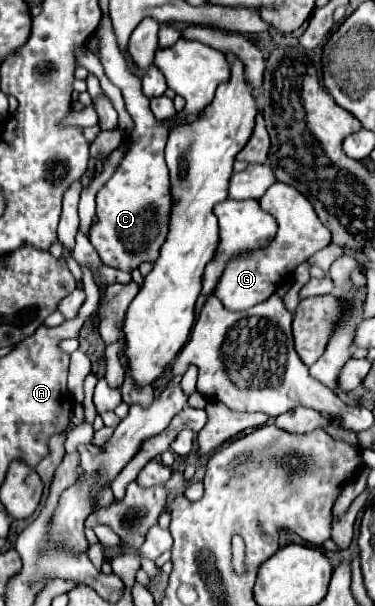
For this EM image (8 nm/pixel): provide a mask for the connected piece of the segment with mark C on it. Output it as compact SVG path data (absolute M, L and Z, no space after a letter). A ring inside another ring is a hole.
M108 16L102 18L96 34L100 36L100 62L110 82L122 90L126 110L134 120L134 132L128 138L130 146L124 160L96 196L98 222L90 228L90 242L106 266L130 272L138 268L140 262L154 262L166 238L166 222L170 216L170 180L164 162L164 146L172 126L154 118L148 98L142 94L140 80L126 70L126 62L118 50Z

